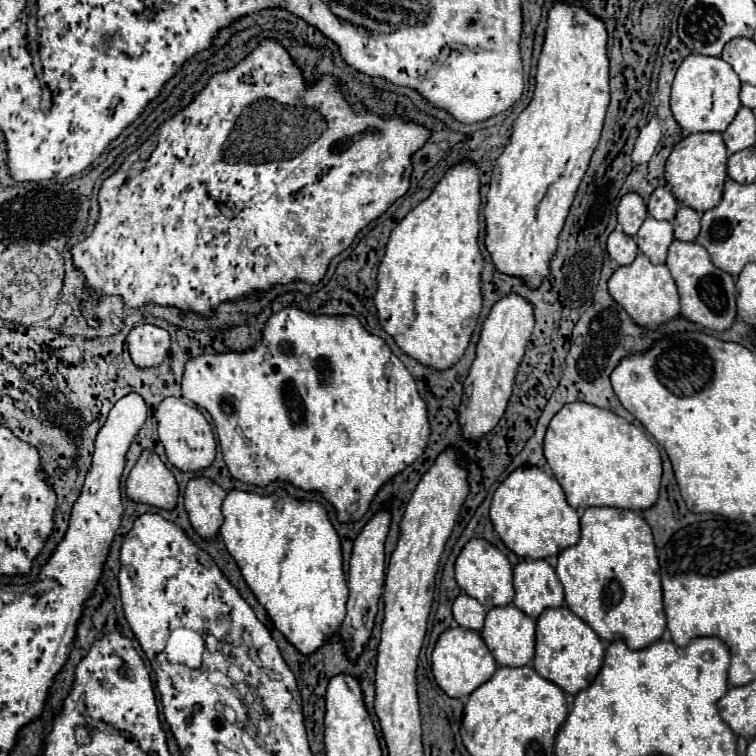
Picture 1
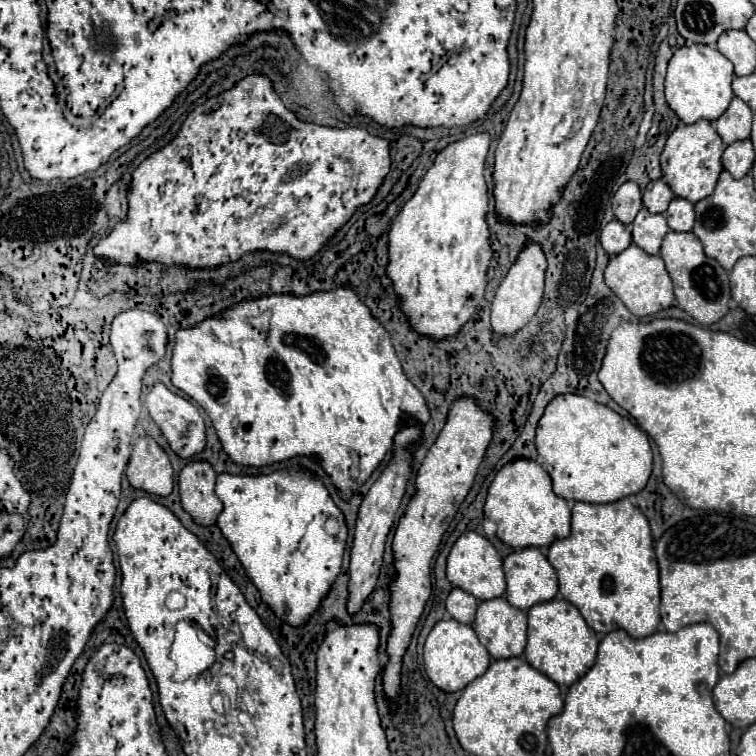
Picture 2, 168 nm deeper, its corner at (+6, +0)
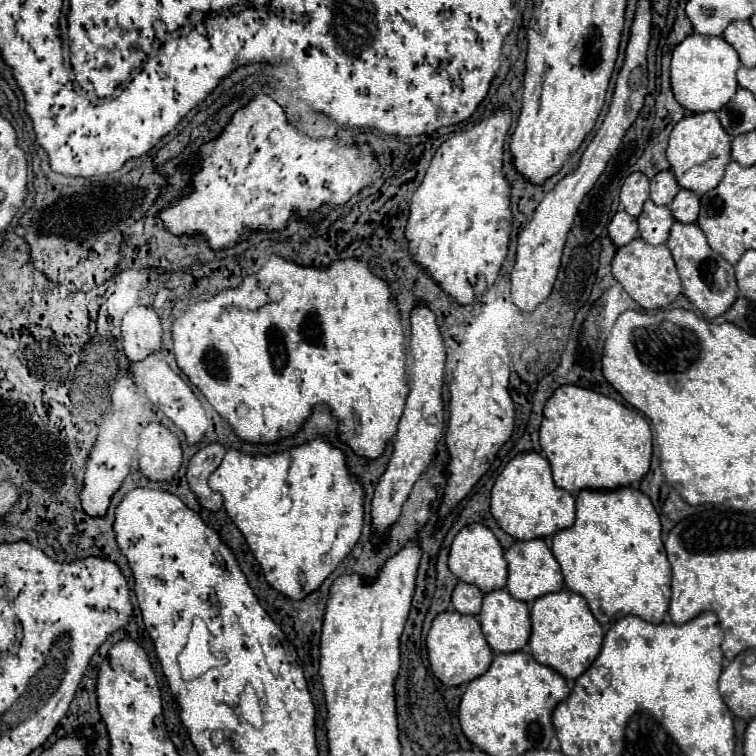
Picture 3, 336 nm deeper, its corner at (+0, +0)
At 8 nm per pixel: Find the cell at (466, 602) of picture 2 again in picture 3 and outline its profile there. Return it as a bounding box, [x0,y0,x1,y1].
[453,583,483,615]

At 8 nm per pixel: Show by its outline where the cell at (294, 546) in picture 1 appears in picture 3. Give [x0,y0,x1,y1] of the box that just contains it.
[209,439,363,599]

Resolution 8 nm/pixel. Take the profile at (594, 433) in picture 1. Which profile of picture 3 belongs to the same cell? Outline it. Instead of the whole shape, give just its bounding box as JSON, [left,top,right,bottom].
[539,384,653,495]

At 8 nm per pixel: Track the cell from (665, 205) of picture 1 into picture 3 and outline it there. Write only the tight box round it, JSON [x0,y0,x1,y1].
[651,171,679,205]

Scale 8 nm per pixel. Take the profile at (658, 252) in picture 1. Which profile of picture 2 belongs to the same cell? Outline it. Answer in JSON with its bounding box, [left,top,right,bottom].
[631,207,667,255]

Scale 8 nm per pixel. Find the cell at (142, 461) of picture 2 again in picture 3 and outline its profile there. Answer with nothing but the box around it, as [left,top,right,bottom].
[139,423,181,481]

